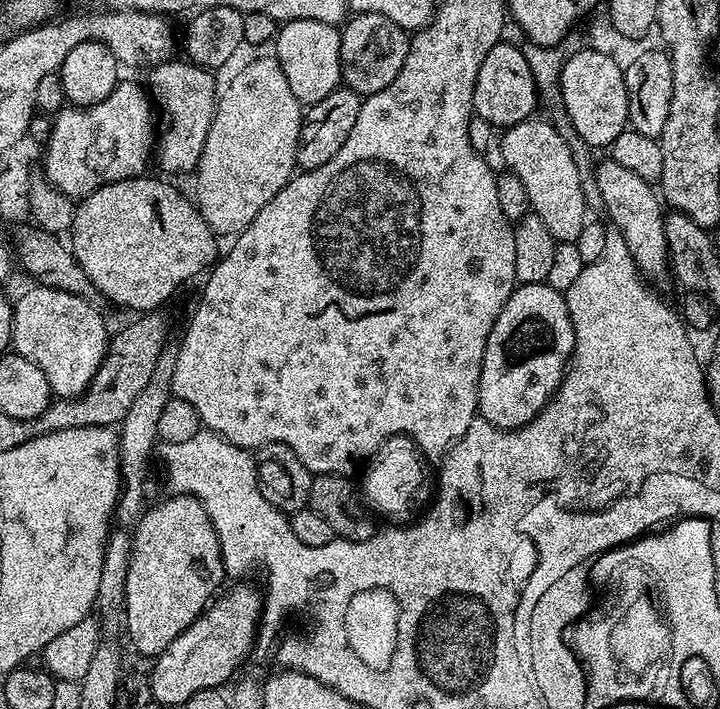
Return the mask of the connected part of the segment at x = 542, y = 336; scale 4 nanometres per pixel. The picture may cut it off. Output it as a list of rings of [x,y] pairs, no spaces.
[[[547,282],[542,284],[520,284],[512,292],[511,298],[502,306],[494,330],[486,342],[486,354],[480,375],[480,402],[478,412],[495,428],[511,430],[522,428],[547,406],[552,395],[564,380],[564,373],[574,350],[574,326],[570,322],[570,310],[564,301],[564,293],[552,289]]]

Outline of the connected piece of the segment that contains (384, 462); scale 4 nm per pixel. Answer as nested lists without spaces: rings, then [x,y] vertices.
[[[399,432],[390,438],[386,438],[386,442],[376,451],[376,455],[367,461],[366,467],[363,469],[363,472],[365,472],[362,496],[367,507],[376,514],[381,512],[384,516],[397,516],[400,519],[397,521],[400,522],[415,521],[433,503],[434,493],[438,488],[441,463],[442,461],[438,458],[430,458],[429,455],[420,451],[404,432]]]

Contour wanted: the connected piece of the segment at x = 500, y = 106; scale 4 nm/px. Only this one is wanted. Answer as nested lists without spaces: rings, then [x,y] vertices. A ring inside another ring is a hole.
[[[501,42],[494,46],[494,50],[490,50],[490,54],[486,54],[482,61],[482,70],[478,70],[478,82],[474,82],[472,107],[475,115],[490,122],[496,130],[513,128],[537,111],[534,75],[516,44]]]

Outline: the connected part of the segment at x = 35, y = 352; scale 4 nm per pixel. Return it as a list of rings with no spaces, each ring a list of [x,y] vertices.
[[[32,286],[20,301],[15,301],[11,347],[15,355],[34,362],[46,374],[53,397],[80,396],[94,378],[110,339],[100,310],[82,297],[41,286]]]

